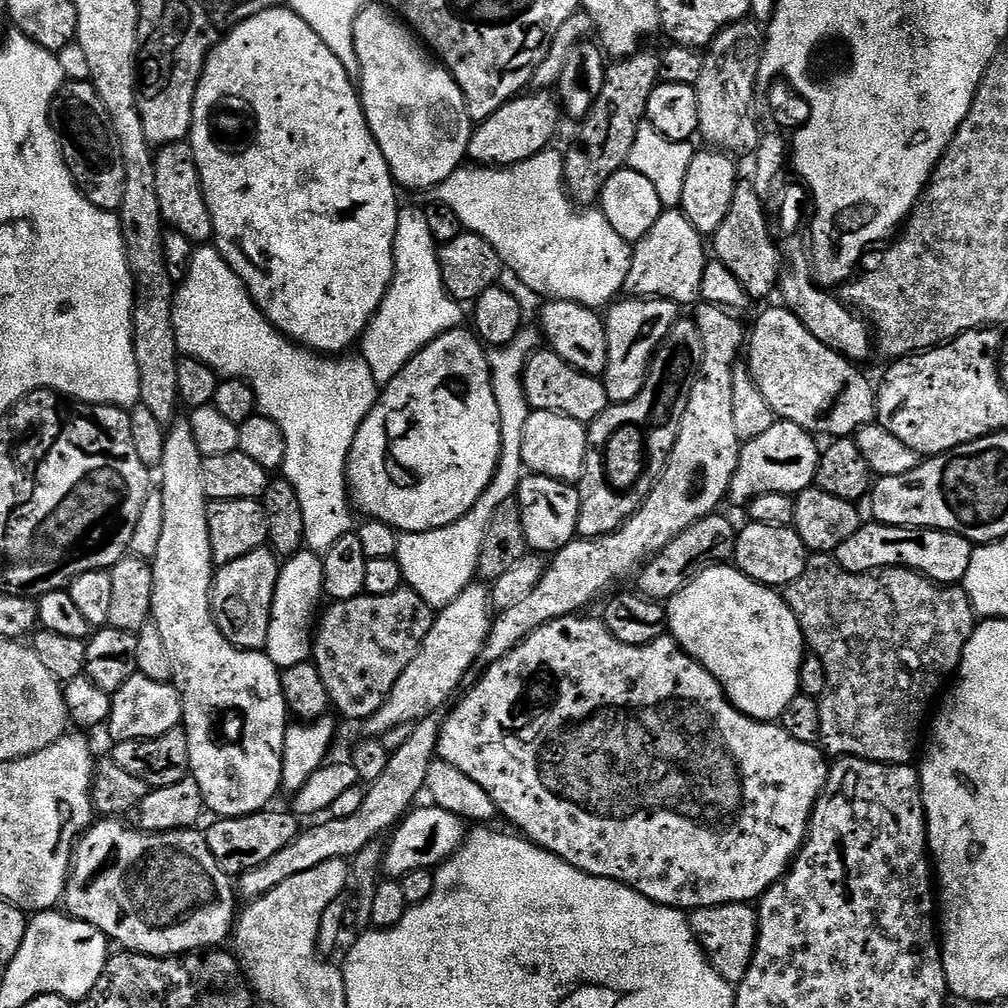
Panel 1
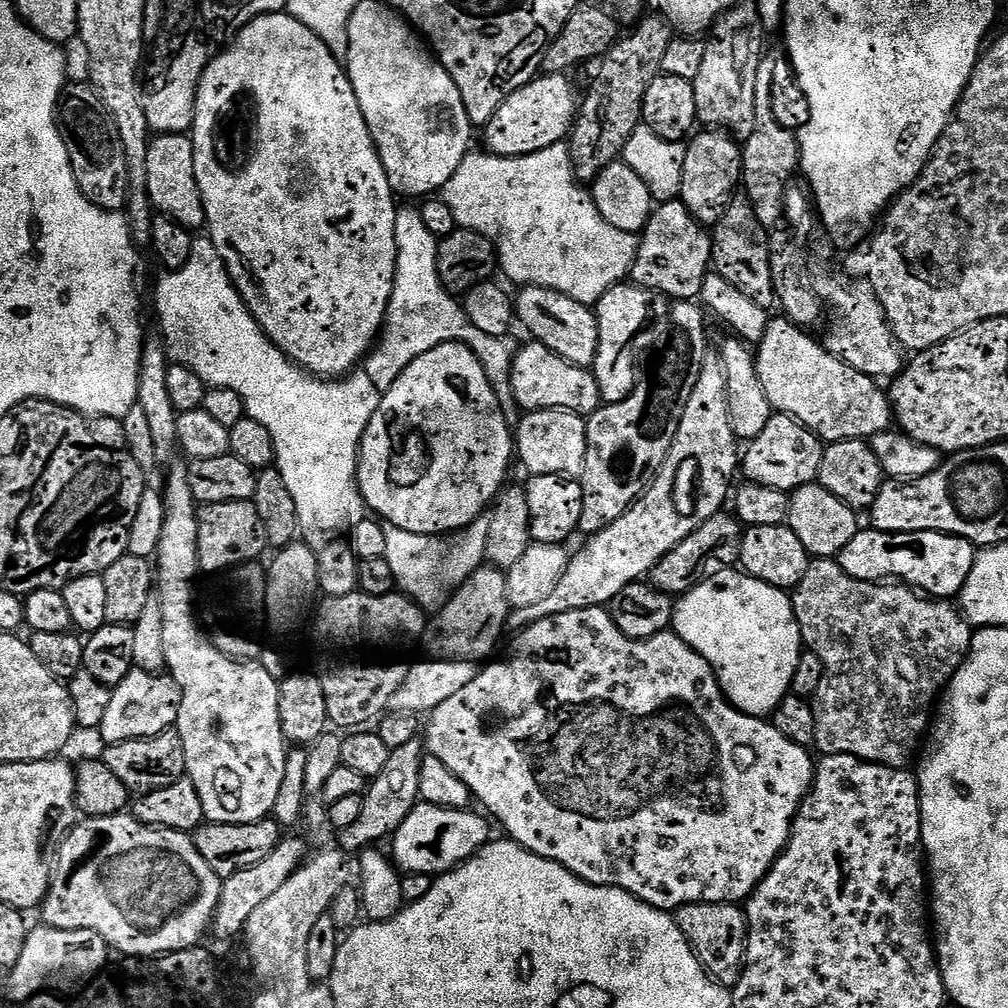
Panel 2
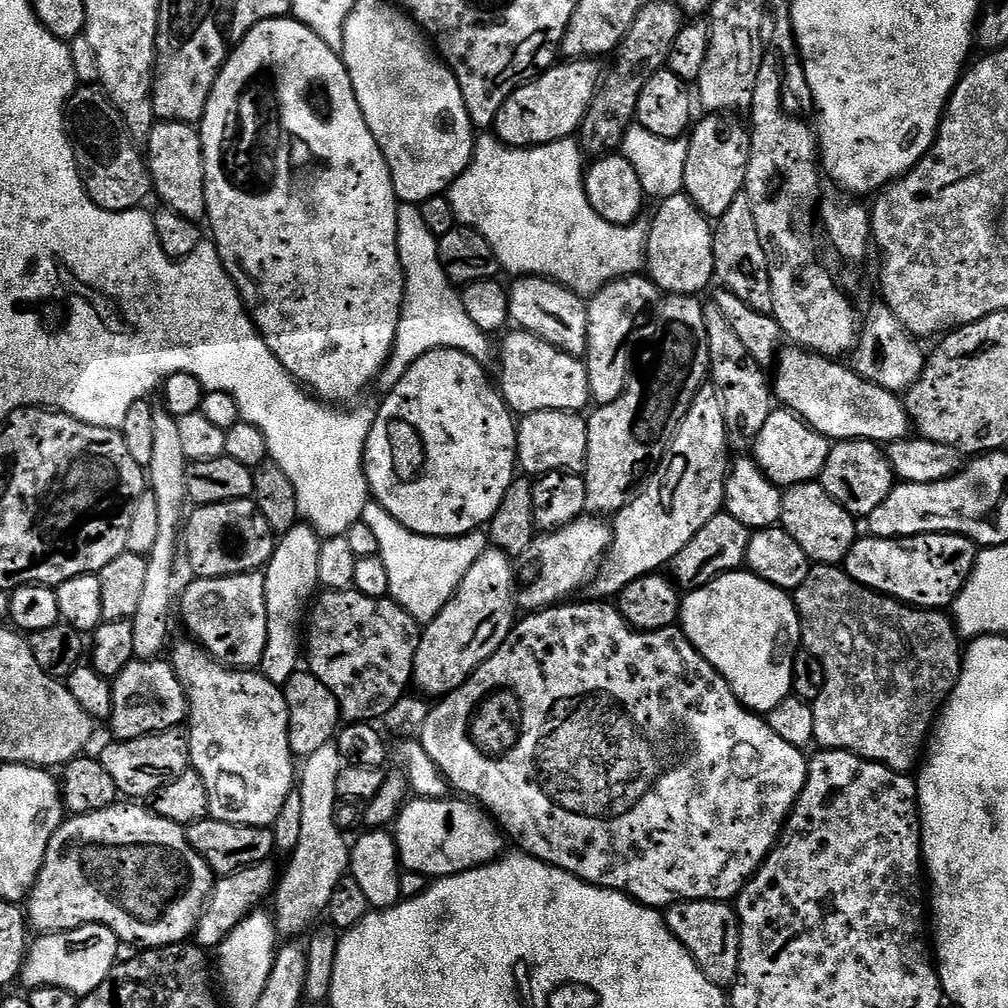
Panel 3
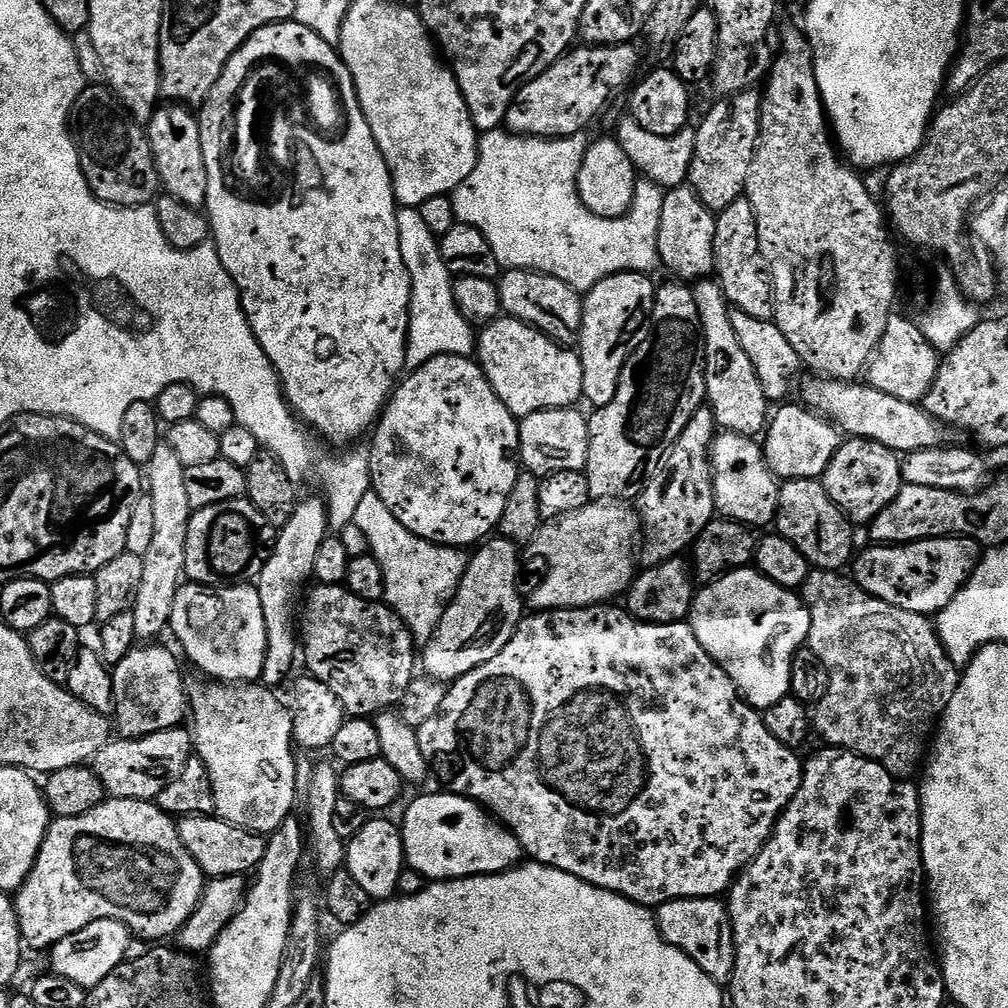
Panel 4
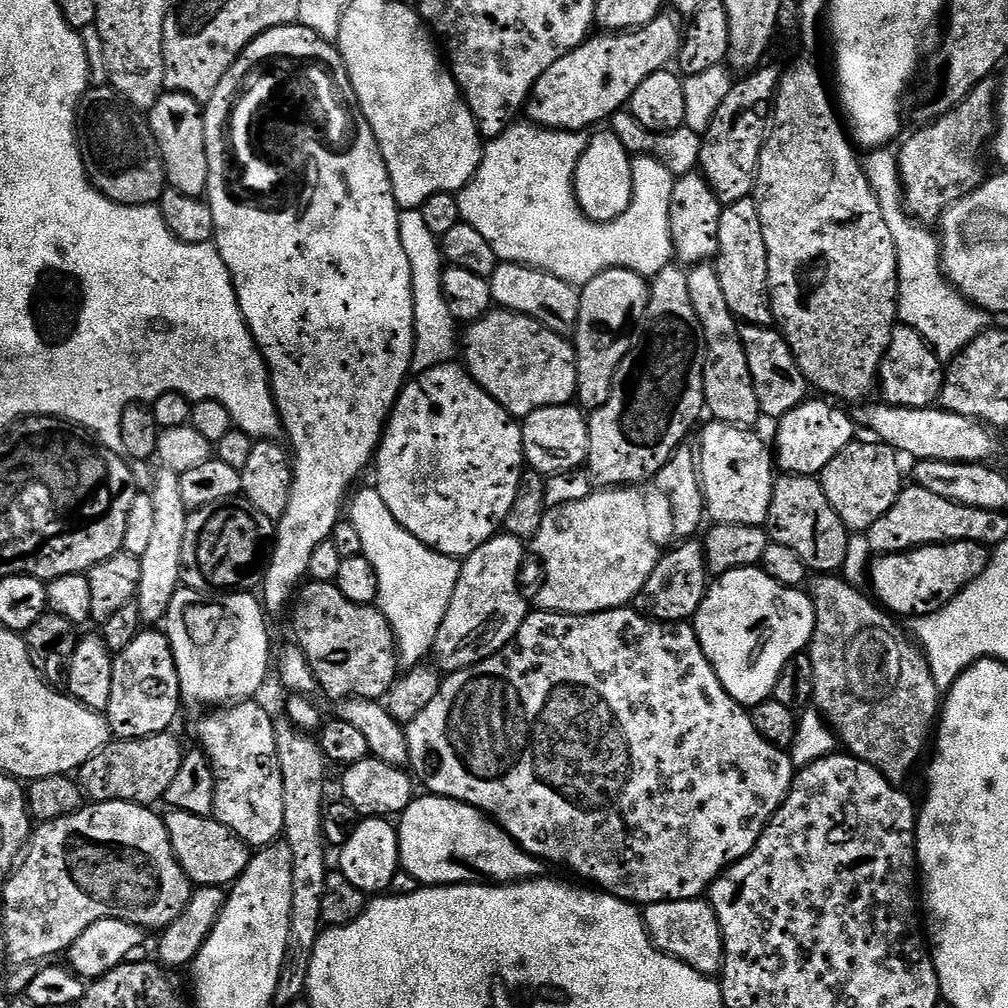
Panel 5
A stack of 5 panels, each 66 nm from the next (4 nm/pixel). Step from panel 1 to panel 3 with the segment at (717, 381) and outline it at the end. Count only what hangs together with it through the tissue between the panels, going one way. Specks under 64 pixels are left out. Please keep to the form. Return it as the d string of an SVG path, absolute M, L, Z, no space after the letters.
M715 388L698 390L686 418L682 418L672 445L647 481L646 490L628 507L615 513L612 546L598 578L590 585L596 598L616 598L630 582L661 571L724 508L724 486L728 483L730 433L726 414Z

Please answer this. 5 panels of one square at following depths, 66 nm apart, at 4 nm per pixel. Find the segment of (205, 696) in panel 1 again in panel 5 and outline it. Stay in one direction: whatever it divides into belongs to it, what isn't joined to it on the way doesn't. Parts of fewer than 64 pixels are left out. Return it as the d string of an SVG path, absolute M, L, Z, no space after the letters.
M236 702L231 706L220 706L212 712L200 724L200 740L203 751L207 752L212 760L212 769L216 775L216 810L214 813L215 819L221 820L230 831L238 834L238 838L242 838L245 844L251 846L253 849L259 850L265 848L268 844L277 843L281 839L284 831L284 783L282 782L282 770L280 763L276 757L276 720L271 716L262 705L257 702Z

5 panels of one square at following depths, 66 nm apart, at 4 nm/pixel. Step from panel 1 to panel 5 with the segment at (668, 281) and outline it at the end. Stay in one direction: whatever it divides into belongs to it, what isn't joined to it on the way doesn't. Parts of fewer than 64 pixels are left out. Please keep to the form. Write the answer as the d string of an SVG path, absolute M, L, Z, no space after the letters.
M699 171L676 177L674 194L670 194L670 238L675 259L684 266L715 261L718 254L718 222L724 208L707 176Z

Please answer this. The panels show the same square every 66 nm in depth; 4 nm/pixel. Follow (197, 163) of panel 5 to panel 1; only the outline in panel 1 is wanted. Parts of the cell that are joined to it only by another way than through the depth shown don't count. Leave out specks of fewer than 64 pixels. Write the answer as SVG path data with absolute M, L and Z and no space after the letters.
M177 142L159 149L154 159L154 186L158 190L158 202L167 227L185 236L194 246L207 245L214 221L208 213L206 198L200 191L200 175L191 147Z

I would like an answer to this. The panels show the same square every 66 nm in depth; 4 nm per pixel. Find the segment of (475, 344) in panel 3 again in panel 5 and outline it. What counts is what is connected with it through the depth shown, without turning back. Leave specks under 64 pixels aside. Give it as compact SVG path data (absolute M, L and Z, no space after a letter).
M418 210L401 211L398 234L402 238L402 250L410 261L410 278L414 294L414 330L416 341L412 351L412 372L419 374L439 364L455 361L458 356L458 321L450 314L450 306L442 290L446 261L440 251L439 239L430 234L426 221Z

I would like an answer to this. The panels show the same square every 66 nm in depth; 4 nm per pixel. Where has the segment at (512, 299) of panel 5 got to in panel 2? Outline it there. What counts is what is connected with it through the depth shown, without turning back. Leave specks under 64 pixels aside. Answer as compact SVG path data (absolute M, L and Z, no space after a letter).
M545 288L519 289L520 297L515 297L516 315L519 323L529 332L533 341L546 345L554 354L566 358L579 368L591 369L596 363L598 354L598 322L596 313L589 305L574 302L574 298L566 298L554 290Z

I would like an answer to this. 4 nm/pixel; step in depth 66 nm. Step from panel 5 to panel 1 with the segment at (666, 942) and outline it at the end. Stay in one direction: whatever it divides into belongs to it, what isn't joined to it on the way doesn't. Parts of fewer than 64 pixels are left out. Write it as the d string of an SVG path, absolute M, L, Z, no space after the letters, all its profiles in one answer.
M751 903L719 904L709 908L695 909L688 916L688 925L700 948L708 955L712 969L728 984L739 986L746 978L752 956L756 952L756 935L758 934L757 909Z

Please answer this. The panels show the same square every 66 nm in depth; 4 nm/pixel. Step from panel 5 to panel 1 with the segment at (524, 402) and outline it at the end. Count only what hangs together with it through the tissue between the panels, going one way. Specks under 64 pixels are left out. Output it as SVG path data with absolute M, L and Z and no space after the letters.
M538 350L528 359L528 365L524 367L524 393L529 408L561 412L586 426L610 406L603 379L580 372L551 350Z

